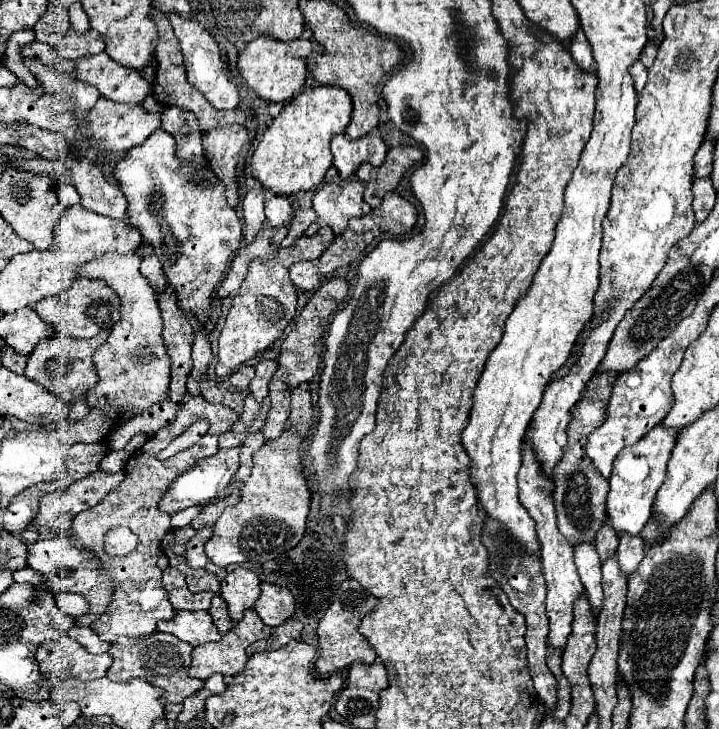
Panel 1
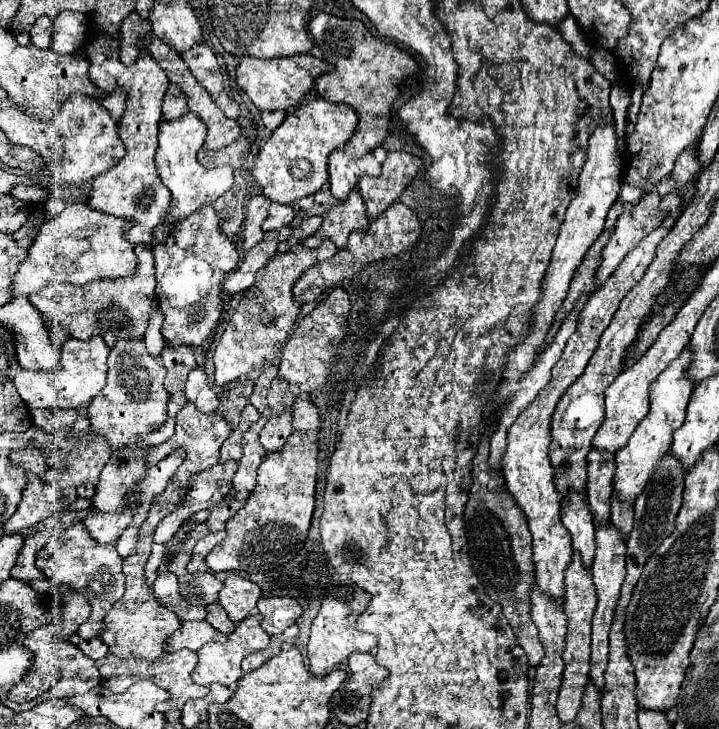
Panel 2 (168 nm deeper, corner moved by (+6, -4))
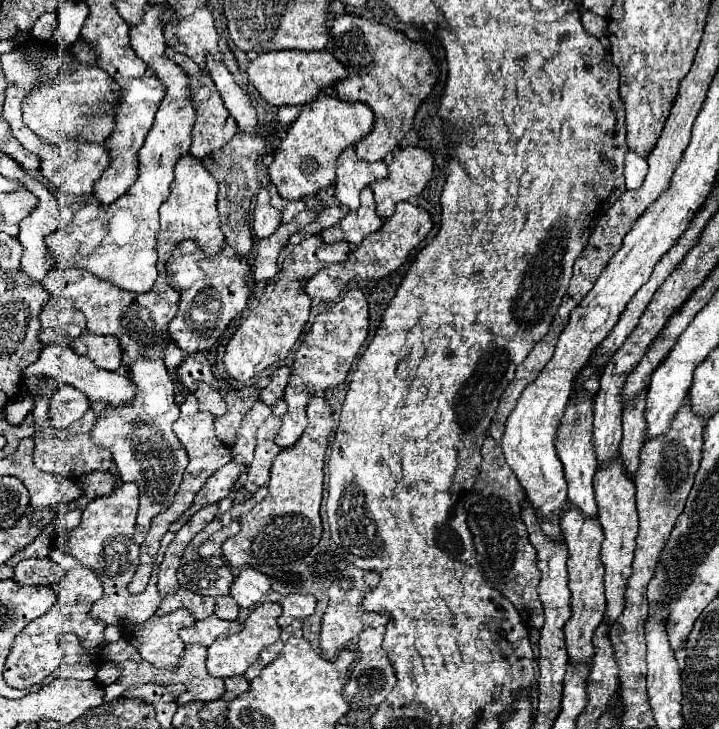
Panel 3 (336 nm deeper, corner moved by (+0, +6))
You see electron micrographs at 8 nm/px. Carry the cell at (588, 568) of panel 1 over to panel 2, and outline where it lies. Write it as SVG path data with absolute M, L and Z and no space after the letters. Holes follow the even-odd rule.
M587 500L575 504L575 508L561 508L565 528L571 532L573 550L581 554L583 568L591 570L595 550L595 526L591 524L591 512L587 512Z

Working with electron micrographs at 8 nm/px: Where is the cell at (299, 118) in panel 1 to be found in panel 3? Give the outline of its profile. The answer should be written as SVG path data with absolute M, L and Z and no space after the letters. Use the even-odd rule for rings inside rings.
M321 96L315 102L305 104L269 168L271 182L277 186L281 198L299 200L331 186L335 182L335 162L339 154L367 136L373 130L373 122L373 110L361 102L343 102L339 98Z

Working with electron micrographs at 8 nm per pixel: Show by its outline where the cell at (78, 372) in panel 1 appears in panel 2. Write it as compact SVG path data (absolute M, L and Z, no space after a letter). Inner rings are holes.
M95 336L85 342L69 338L59 348L61 350L61 370L59 372L19 372L15 376L15 386L19 396L29 408L81 408L105 386L107 376L107 354L109 348L103 338Z

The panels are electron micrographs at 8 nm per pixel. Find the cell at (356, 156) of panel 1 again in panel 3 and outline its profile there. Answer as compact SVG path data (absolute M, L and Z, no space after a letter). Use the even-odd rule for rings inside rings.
M347 148L337 160L337 180L335 180L335 196L349 210L359 208L359 194L365 186L375 180L385 178L387 164L385 162L359 162L353 148Z

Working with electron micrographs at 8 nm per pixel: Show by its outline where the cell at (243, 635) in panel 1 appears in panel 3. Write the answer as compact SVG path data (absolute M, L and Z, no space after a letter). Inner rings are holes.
M263 602L247 616L245 626L243 626L243 630L239 634L217 638L209 646L209 656L207 656L209 674L211 676L221 676L221 678L243 674L251 664L255 664L259 660L261 650L271 646L279 638L279 634L281 634L281 628L277 624L279 616L281 616L281 606L277 602Z

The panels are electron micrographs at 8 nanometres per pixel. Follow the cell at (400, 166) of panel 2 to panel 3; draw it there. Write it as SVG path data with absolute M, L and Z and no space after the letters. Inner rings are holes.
M401 148L393 156L389 176L371 184L377 202L377 214L389 218L395 206L423 192L433 174L433 156L423 148Z

